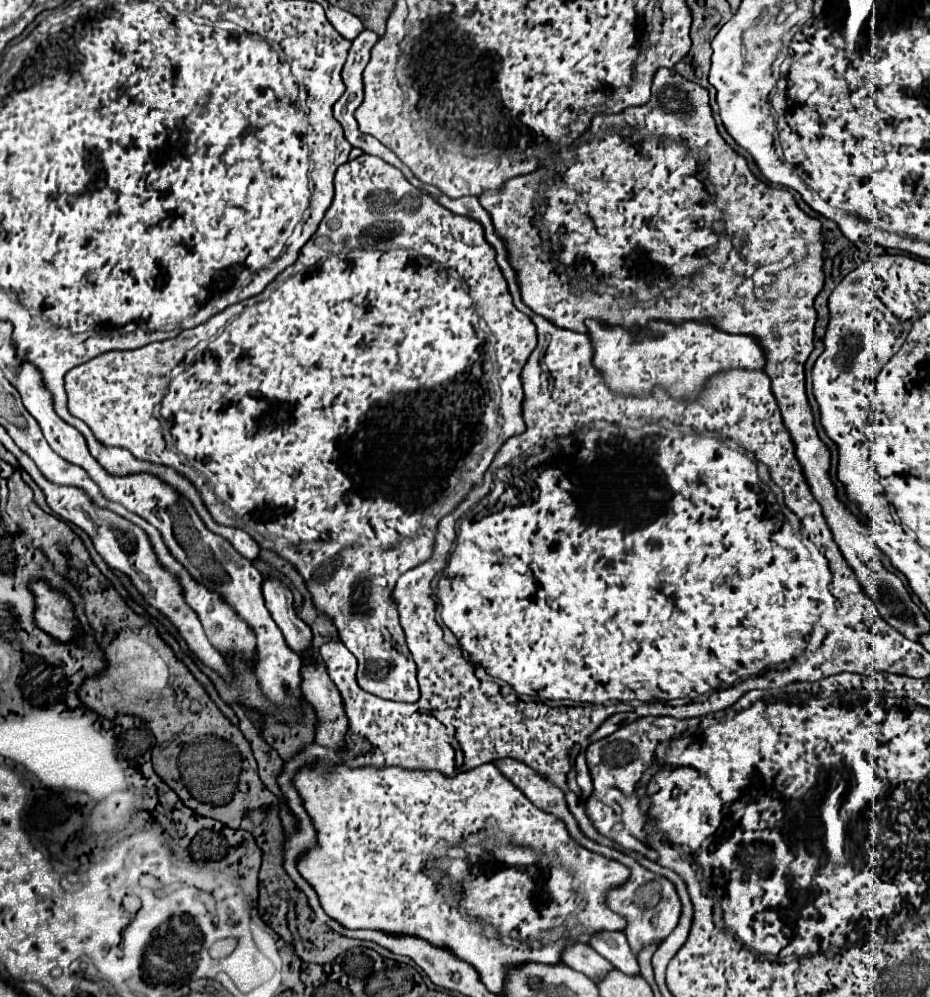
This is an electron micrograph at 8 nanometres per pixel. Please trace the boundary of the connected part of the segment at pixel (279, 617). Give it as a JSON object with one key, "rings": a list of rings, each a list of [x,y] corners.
{"rings":[[[263,581],[263,597],[265,605],[281,629],[287,645],[297,653],[299,657],[305,657],[305,653],[313,653],[313,635],[309,625],[297,617],[293,609],[293,595],[291,591],[281,585],[279,581]]]}

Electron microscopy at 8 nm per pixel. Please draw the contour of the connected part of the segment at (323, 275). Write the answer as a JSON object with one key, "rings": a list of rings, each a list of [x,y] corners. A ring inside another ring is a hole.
{"rings":[[[361,155],[357,159],[347,161],[341,165],[335,173],[335,199],[331,207],[327,209],[319,231],[303,245],[299,251],[297,261],[287,267],[279,277],[265,289],[263,293],[249,297],[241,303],[235,303],[227,307],[223,313],[215,315],[211,321],[197,325],[193,329],[181,331],[175,339],[167,339],[161,343],[149,343],[145,347],[139,347],[135,351],[109,351],[103,355],[97,355],[95,359],[77,365],[73,371],[65,375],[65,391],[67,391],[67,409],[73,417],[79,417],[87,427],[97,435],[97,441],[111,447],[129,449],[133,457],[141,457],[141,461],[153,461],[159,465],[169,465],[177,469],[185,479],[189,479],[195,489],[201,493],[201,499],[205,501],[205,507],[209,507],[211,517],[229,527],[237,527],[247,531],[261,549],[269,549],[277,553],[279,557],[287,559],[305,579],[307,591],[313,595],[313,605],[317,611],[325,613],[333,625],[339,631],[339,639],[345,643],[345,647],[357,657],[359,669],[357,669],[357,683],[363,691],[377,695],[381,699],[391,701],[405,701],[413,703],[419,699],[419,687],[417,687],[417,667],[415,661],[407,649],[405,635],[399,623],[397,603],[393,599],[393,589],[397,579],[407,573],[409,569],[417,567],[425,559],[431,557],[435,547],[435,533],[437,523],[453,513],[457,505],[467,497],[467,493],[481,485],[483,473],[493,463],[495,455],[499,453],[501,445],[489,445],[489,435],[497,433],[501,429],[501,413],[493,409],[495,399],[495,387],[497,381],[467,381],[467,370],[469,363],[477,365],[477,361],[483,361],[483,343],[487,335],[481,331],[483,317],[495,335],[495,351],[497,351],[497,365],[499,365],[499,409],[509,409],[513,401],[517,401],[517,409],[521,409],[521,369],[525,367],[525,361],[529,359],[529,353],[537,347],[537,329],[533,321],[529,321],[527,315],[517,311],[513,305],[507,281],[495,261],[495,249],[487,243],[485,231],[481,229],[479,221],[473,221],[473,217],[461,217],[455,213],[449,213],[443,205],[439,205],[431,195],[425,191],[413,187],[405,175],[389,165],[387,161],[381,161],[373,155]],[[331,241],[347,243],[347,241],[365,241],[365,245],[355,245],[353,249],[345,249],[345,253],[339,253],[343,247],[333,247]],[[205,339],[209,339],[207,349],[197,353],[197,359],[189,363],[179,375],[175,375],[171,381],[171,371],[181,365],[191,349],[197,349]],[[161,405],[159,417],[153,417],[153,407]]]}

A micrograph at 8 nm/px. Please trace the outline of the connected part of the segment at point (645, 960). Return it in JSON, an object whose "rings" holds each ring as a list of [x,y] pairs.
{"rings":[[[657,945],[645,947],[645,949],[639,953],[639,957],[637,957],[639,967],[641,967],[641,975],[643,975],[643,977],[645,977],[645,975],[653,975],[653,969],[651,969],[651,955],[655,953],[655,949],[657,949]]]}

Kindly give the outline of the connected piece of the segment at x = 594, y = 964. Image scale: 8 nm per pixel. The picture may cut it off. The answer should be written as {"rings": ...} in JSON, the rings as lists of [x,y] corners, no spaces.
{"rings":[[[573,941],[569,943],[563,951],[561,951],[561,961],[565,965],[569,965],[575,971],[585,973],[591,981],[597,981],[599,977],[603,977],[609,969],[613,969],[613,965],[603,959],[597,951],[593,951],[589,945]]]}

